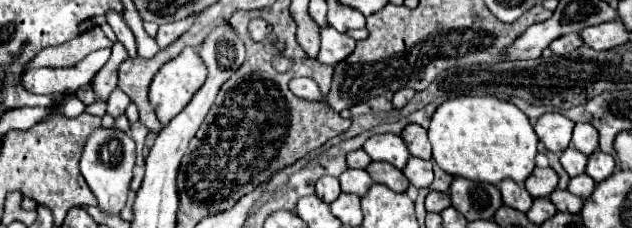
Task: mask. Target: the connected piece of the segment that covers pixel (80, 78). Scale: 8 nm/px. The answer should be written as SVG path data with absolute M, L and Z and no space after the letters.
M99 50L85 56L77 66L69 68L37 68L27 70L23 74L23 86L27 86L29 92L38 95L73 94L79 86L85 86L93 80L93 76L101 70L101 66L109 60L111 50Z

